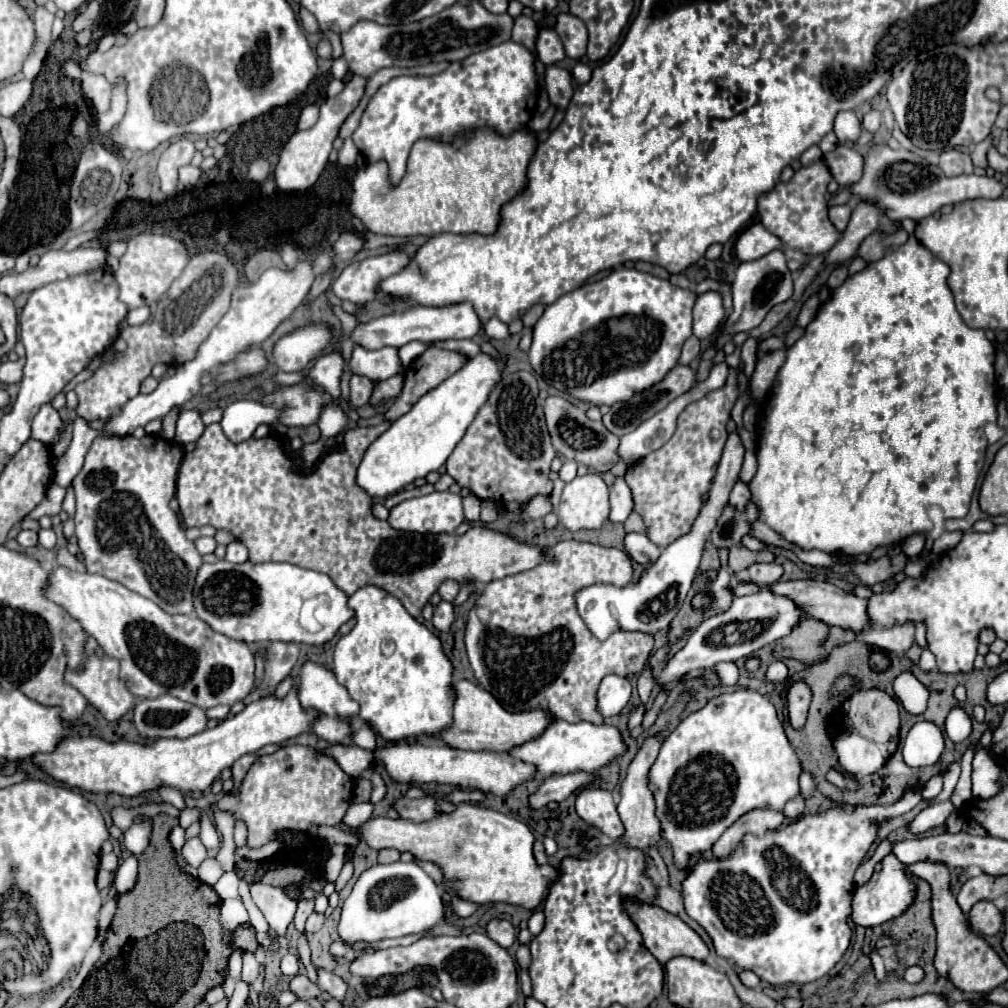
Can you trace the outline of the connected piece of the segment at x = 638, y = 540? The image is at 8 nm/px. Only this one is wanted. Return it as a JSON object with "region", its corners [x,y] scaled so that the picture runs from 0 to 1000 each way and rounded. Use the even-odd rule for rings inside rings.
{"region":[[[622,530],[620,534],[620,548],[634,560],[644,562],[652,558],[652,552],[656,552],[656,544],[648,540],[640,530]]]}

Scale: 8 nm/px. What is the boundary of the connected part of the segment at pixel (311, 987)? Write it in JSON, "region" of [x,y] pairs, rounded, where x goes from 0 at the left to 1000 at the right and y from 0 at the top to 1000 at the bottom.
{"region":[[[293,968],[291,972],[289,972],[289,982],[297,988],[297,992],[305,992],[305,990],[311,990],[311,988],[318,988],[318,980],[313,976],[313,974],[309,974],[305,968]]]}

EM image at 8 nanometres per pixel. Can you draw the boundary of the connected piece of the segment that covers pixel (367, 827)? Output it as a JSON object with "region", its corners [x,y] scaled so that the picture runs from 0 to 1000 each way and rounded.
{"region":[[[455,798],[451,806],[424,815],[368,812],[352,825],[372,843],[394,841],[396,845],[408,845],[414,853],[432,855],[449,877],[449,885],[463,895],[503,895],[533,903],[553,875],[553,869],[557,869],[555,859],[533,855],[529,847],[531,829],[521,815],[471,798]]]}

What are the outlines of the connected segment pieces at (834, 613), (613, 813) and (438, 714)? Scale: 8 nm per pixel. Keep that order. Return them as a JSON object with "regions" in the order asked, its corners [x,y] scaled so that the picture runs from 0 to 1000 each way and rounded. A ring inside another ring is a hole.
{"regions":[[[[787,575],[787,577],[769,577],[765,581],[751,581],[751,579],[745,579],[745,577],[733,577],[729,581],[729,587],[733,591],[737,589],[747,589],[747,587],[753,587],[753,585],[765,585],[769,589],[779,589],[783,593],[789,595],[791,601],[795,601],[803,611],[811,613],[811,615],[816,615],[818,619],[822,621],[832,621],[832,623],[842,623],[846,627],[856,627],[860,623],[864,623],[862,619],[862,613],[860,613],[860,599],[862,595],[860,593],[852,593],[848,589],[840,589],[838,585],[834,585],[832,581],[828,579],[822,579],[822,577],[813,577],[813,575]]],[[[598,782],[576,784],[572,790],[570,802],[572,802],[572,808],[580,815],[592,819],[608,835],[618,829],[620,821],[616,817],[616,812],[614,812],[614,806],[612,806],[612,800],[610,800],[606,786],[602,786]]],[[[364,579],[356,583],[350,591],[346,591],[346,603],[352,605],[354,619],[350,625],[336,633],[330,647],[330,667],[336,679],[346,685],[346,690],[356,696],[356,708],[348,712],[348,716],[362,716],[370,722],[374,730],[382,736],[410,736],[414,732],[438,734],[438,728],[449,718],[449,698],[453,692],[449,679],[449,657],[439,645],[439,637],[434,629],[430,629],[420,617],[406,611],[402,601],[392,591],[386,591],[380,583]],[[390,635],[392,647],[388,651],[378,649],[378,637]]]]}

